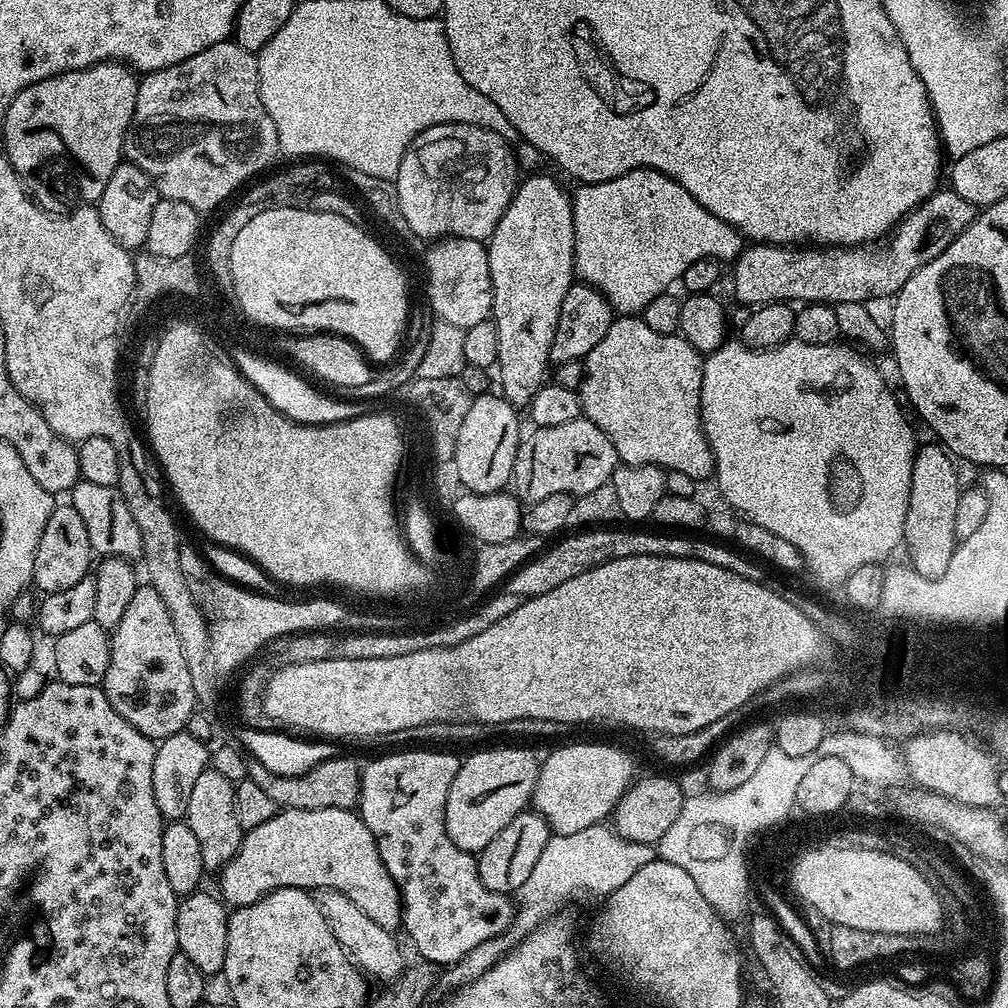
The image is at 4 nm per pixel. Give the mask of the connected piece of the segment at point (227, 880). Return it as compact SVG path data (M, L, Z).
M285 808L277 811L276 816L270 818L270 822L262 822L262 826L254 826L245 831L244 841L238 846L234 858L230 858L228 864L220 869L218 879L220 879L218 895L225 905L231 906L233 909L250 906L254 902L258 902L258 898L262 898L267 892L273 892L279 888L302 888L305 890L333 888L342 894L346 894L346 898L350 898L350 902L354 902L354 906L358 906L358 910L362 910L362 914L366 914L366 918L370 918L371 921L376 922L378 926L382 926L387 932L395 933L402 924L400 891L394 880L390 878L386 866L382 866L382 858L378 854L378 846L374 842L374 834L370 834L370 830L360 821L359 815L355 811L347 808L323 808L322 810L294 810L293 808Z

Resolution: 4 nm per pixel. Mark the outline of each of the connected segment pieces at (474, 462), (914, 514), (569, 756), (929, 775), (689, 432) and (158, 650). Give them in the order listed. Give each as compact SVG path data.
M499 394L473 395L466 418L459 427L456 451L452 461L457 464L458 478L469 492L490 494L509 487L514 458L522 439L517 409Z
M921 443L916 449L902 544L905 549L908 547L907 563L918 574L938 577L949 565L958 543L954 513L958 511L962 483L960 484L960 476L956 473L957 461L953 459L948 449L939 443L931 443Z
M564 744L556 748L548 757L543 757L540 765L540 777L536 779L536 788L532 791L530 804L546 821L555 835L577 833L586 827L594 827L605 821L616 807L616 803L634 783L637 775L632 760L620 748L612 744Z
M931 730L903 741L902 759L906 771L916 775L918 782L932 785L939 792L948 792L954 802L962 802L966 806L995 809L996 803L1000 800L1000 772L996 769L996 764L998 765L997 757L991 751L988 751L989 753L983 752L978 745L971 744L966 737L959 736L956 732L959 731Z
M620 314L606 335L583 359L584 378L578 389L583 419L594 422L614 442L620 464L653 464L668 472L687 474L698 482L711 477L716 463L700 417L700 391L704 361L702 354L679 334L658 334L636 314Z
M137 587L126 614L122 614L122 622L111 629L110 639L110 666L102 685L110 706L153 742L185 731L192 712L197 711L198 701L192 672L182 655L182 642L178 642L178 630L174 630L170 610L166 610L158 590Z

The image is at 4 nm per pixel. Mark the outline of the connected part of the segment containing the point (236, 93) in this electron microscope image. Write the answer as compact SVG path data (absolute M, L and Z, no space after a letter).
M227 39L202 50L202 54L194 54L194 58L186 58L174 66L166 66L157 72L149 72L140 80L138 102L124 139L124 156L127 163L138 166L151 178L163 199L186 202L186 206L194 206L197 212L207 214L211 208L218 207L239 184L245 183L244 185L247 185L253 179L251 176L255 172L262 171L275 156L278 156L280 152L278 130L260 97L260 79L258 78L256 61L257 57L253 53L242 50L242 46L238 46L231 39Z

